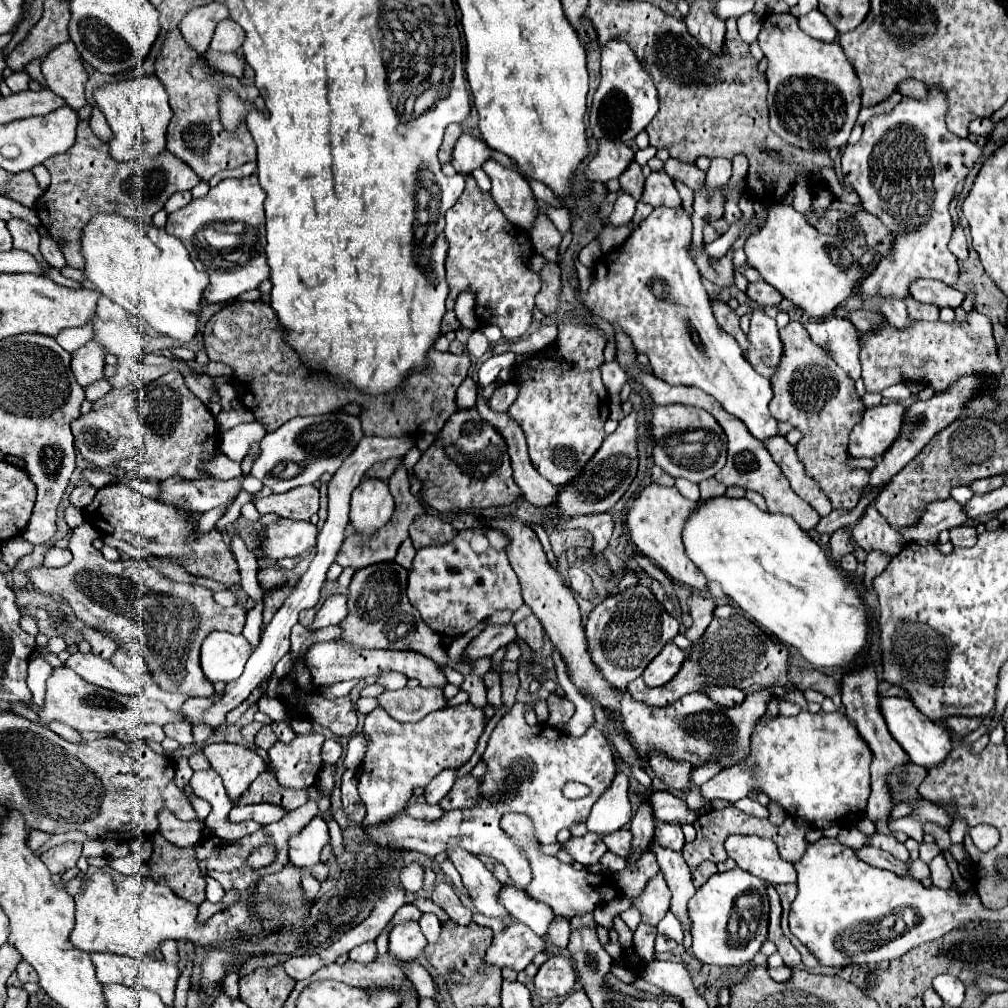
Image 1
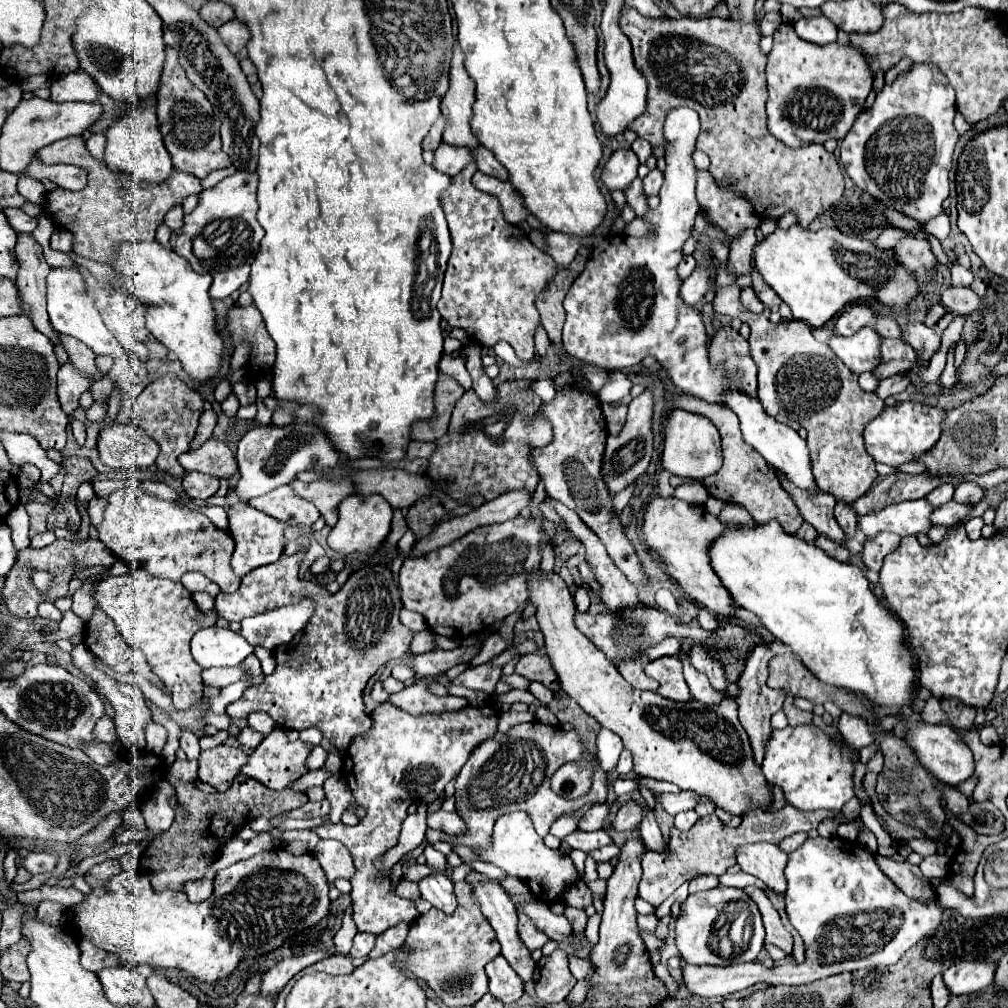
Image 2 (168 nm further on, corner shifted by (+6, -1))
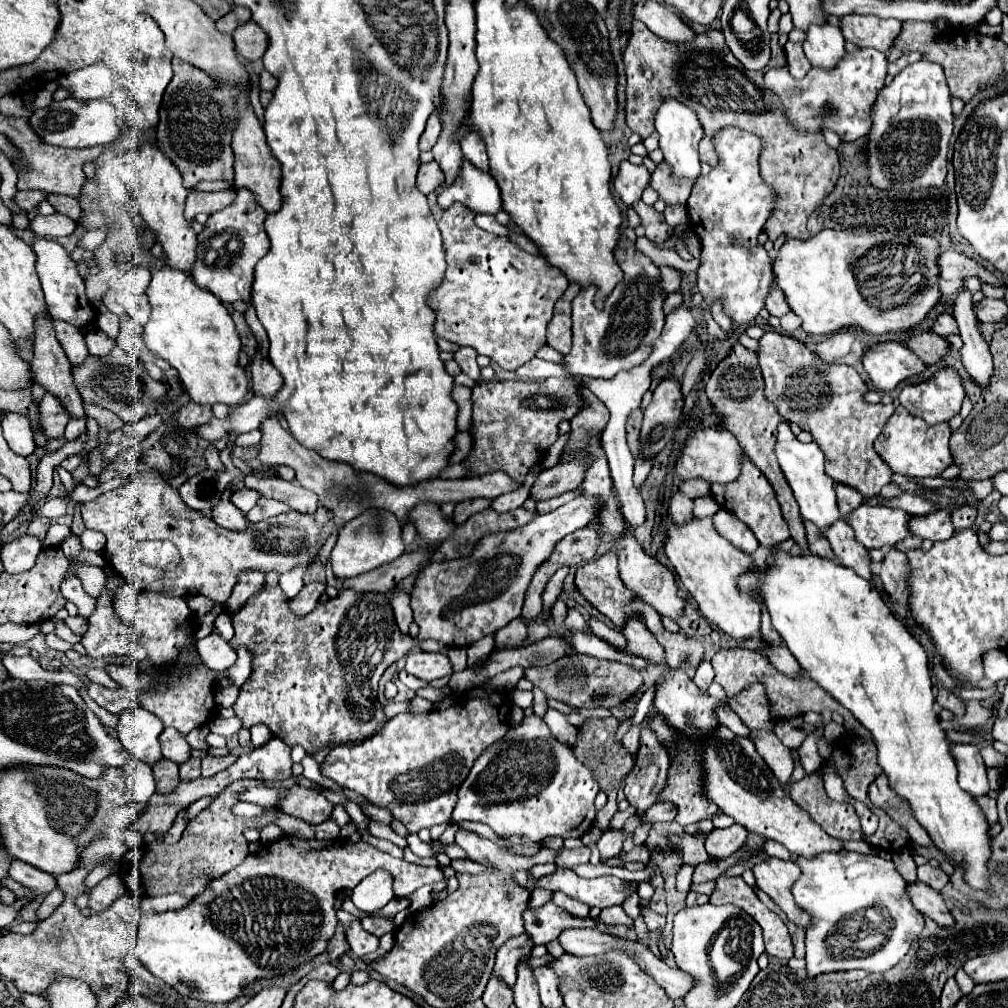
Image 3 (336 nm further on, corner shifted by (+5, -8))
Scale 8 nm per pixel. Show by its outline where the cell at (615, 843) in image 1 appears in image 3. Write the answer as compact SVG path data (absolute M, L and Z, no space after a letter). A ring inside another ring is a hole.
M590 847L580 849L560 849L558 857L554 859L554 865L558 869L574 869L580 863L588 863L590 859Z

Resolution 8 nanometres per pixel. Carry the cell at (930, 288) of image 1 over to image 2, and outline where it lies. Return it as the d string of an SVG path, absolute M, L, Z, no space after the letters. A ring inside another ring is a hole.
M947 288L941 292L941 304L955 316L967 316L979 308L979 298L971 288Z

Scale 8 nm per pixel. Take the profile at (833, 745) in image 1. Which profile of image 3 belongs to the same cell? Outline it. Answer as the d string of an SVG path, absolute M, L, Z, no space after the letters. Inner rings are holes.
M654 803L646 813L640 817L642 823L658 823L658 821L672 821L676 809L672 803Z

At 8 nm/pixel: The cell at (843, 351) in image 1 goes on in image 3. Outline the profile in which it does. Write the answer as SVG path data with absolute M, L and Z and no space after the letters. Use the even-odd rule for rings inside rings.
M880 343L862 357L864 369L878 391L892 391L900 381L920 375L926 365L906 343Z

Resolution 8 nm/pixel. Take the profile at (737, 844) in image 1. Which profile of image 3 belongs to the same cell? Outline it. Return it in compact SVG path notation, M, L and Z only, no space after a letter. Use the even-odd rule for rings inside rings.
M770 857L758 863L752 871L758 887L782 907L782 911L794 925L806 929L806 925L810 925L810 913L806 913L804 909L798 909L790 893L794 881L802 875L800 867L794 861L782 861L782 859Z

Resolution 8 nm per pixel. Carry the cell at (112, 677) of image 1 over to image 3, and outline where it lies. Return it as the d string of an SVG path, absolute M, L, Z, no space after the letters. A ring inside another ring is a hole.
M140 707L124 711L116 727L118 739L130 751L130 757L148 763L150 767L162 759L158 741L162 729L164 729L162 721Z

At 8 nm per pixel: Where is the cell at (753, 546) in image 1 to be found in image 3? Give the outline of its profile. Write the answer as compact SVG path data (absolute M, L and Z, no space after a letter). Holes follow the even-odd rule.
M776 551L774 559L774 565L766 567L764 571L744 573L740 577L740 589L748 593L756 591L760 595L762 603L770 611L774 629L780 633L782 641L796 657L800 667L810 675L812 681L816 681L824 691L828 691L872 733L872 739L878 749L878 765L888 777L890 789L910 805L914 819L928 831L934 847L946 853L954 867L964 869L964 881L972 889L990 891L990 823L974 799L988 795L990 791L986 765L976 745L958 743L952 745L954 749L950 753L950 741L946 737L946 731L940 727L938 713L934 711L936 697L932 693L928 655L924 647L914 639L914 635L904 627L904 623L892 615L876 587L870 581L856 575L852 569L842 567L832 559L822 559L816 555L792 557L784 551Z

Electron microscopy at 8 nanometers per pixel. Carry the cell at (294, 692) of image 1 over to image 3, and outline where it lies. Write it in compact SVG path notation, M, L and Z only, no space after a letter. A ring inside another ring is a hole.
M274 587L252 595L250 601L230 617L236 629L230 645L234 649L246 645L246 649L254 653L252 673L232 707L242 719L242 727L250 729L252 725L262 723L274 737L286 741L286 745L302 745L308 753L318 753L328 745L364 741L388 721L382 705L378 703L376 687L384 669L402 659L410 651L410 641L414 639L398 631L386 595L342 591L336 599L318 603L310 615L296 617L280 587Z

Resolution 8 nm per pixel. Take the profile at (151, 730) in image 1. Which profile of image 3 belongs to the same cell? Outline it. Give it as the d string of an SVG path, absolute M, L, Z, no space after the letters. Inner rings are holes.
M168 727L162 731L160 735L160 743L162 743L162 755L174 763L182 763L182 761L188 761L190 755L192 755L192 747L188 745L186 737L174 729L174 727Z

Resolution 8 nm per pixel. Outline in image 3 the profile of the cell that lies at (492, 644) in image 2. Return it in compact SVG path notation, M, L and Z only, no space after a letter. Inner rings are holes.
M516 617L514 621L510 621L502 631L496 633L496 645L520 645L526 639L526 621L522 621L522 617Z

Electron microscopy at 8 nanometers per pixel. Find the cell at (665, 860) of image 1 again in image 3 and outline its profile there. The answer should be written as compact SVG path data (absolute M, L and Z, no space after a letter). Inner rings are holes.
M650 717L642 721L640 749L636 753L636 763L632 773L626 777L624 795L630 805L638 807L638 815L644 813L650 805L656 803L658 791L666 785L670 757L662 745L658 745L658 737L650 729Z

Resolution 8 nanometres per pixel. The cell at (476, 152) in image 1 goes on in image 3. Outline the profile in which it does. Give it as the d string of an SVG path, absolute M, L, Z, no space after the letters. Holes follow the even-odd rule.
M430 161L430 163L420 165L416 185L418 185L418 189L420 189L424 195L436 191L436 189L442 185L442 181L444 181L444 173L440 171L440 167L438 167L436 161Z

